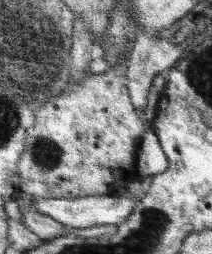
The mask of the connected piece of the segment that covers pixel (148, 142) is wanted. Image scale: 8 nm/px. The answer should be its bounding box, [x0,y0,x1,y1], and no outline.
[138,129,168,180]

